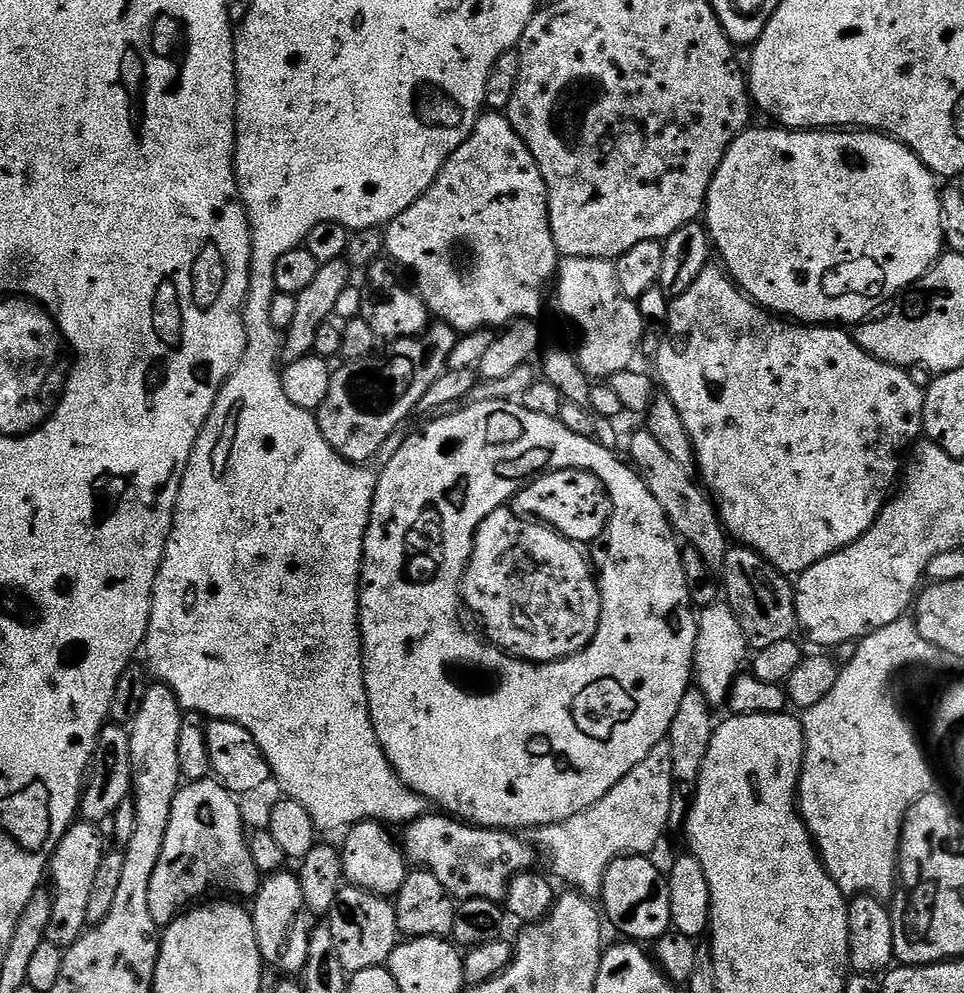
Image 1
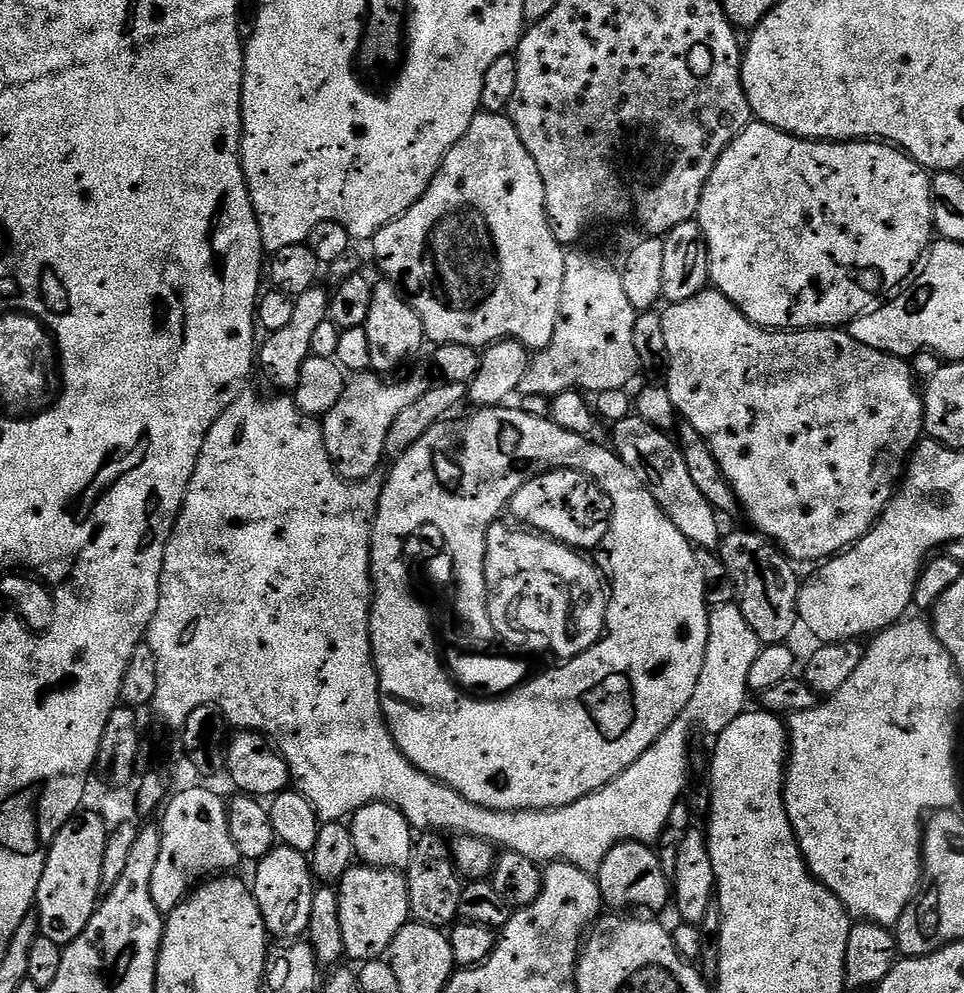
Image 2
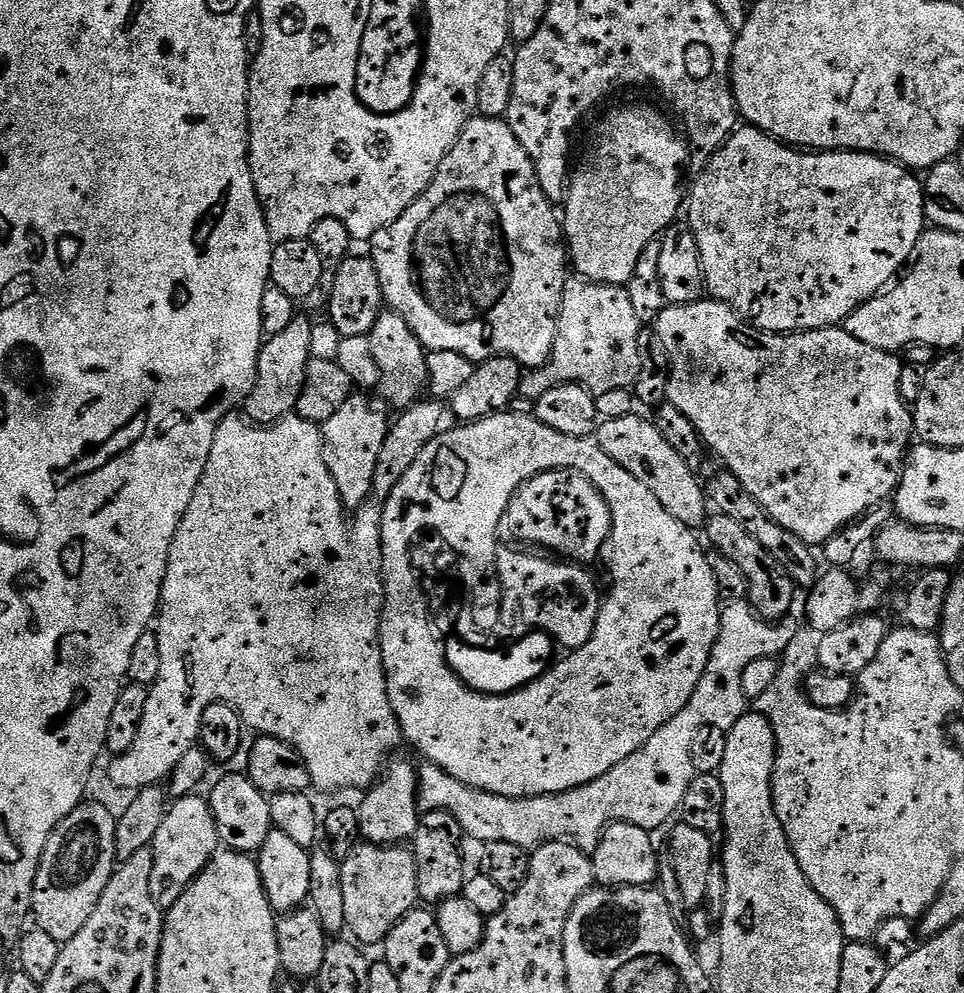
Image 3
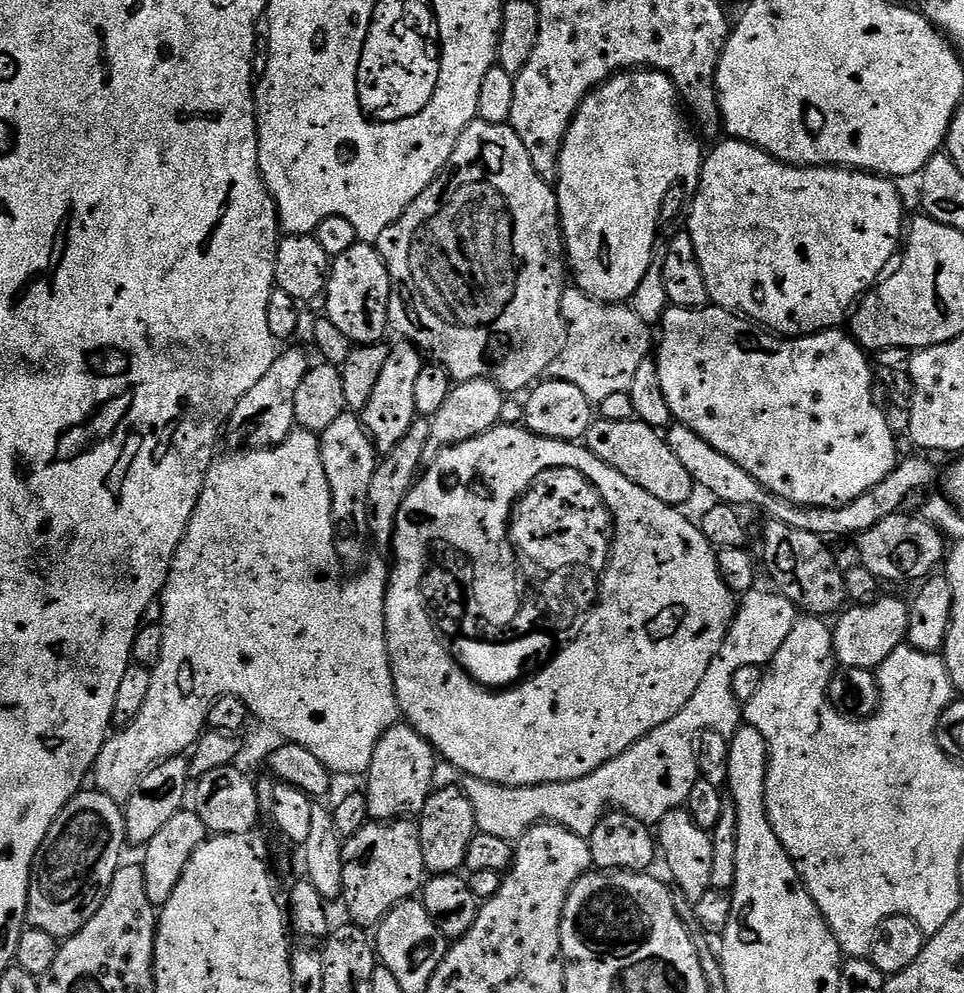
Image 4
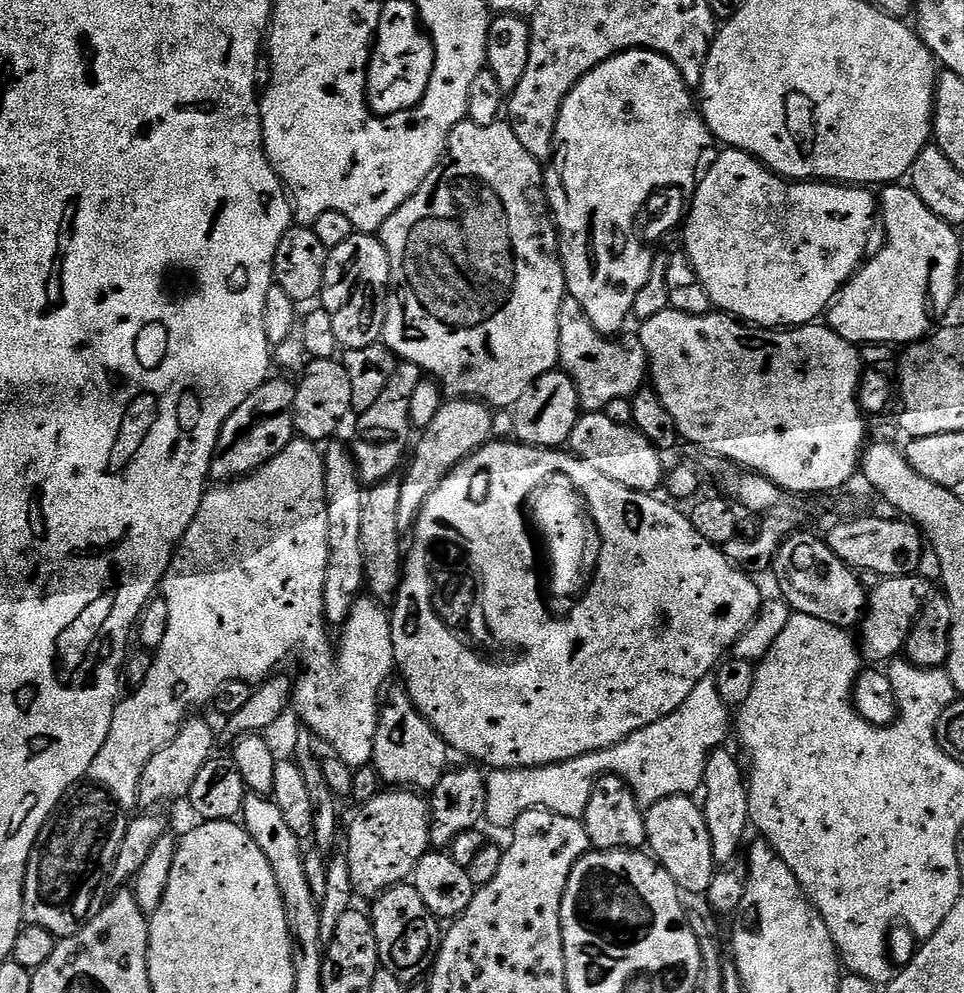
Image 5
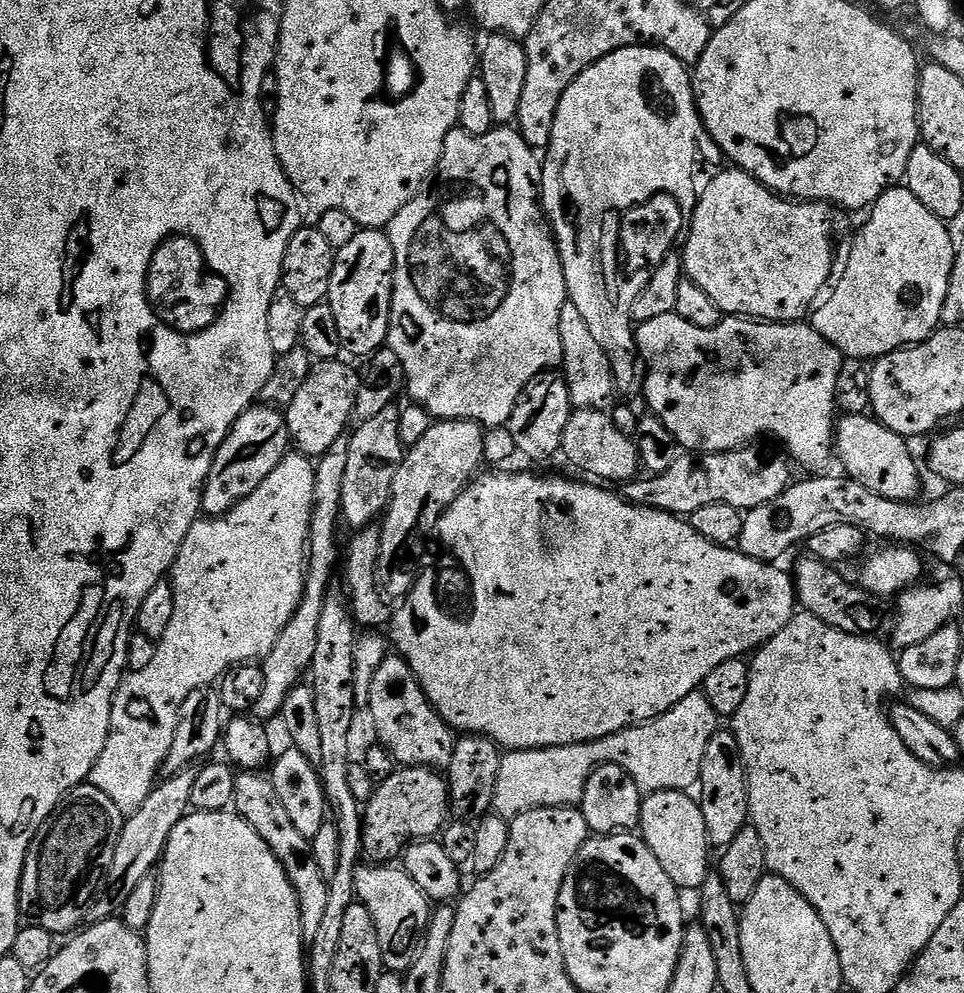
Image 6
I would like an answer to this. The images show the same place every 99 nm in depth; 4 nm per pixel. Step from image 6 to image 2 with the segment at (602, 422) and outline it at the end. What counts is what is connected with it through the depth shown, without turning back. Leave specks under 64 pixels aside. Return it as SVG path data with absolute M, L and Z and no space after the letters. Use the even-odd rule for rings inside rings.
M635 414L611 425L610 431L610 444L616 455L622 462L626 462L626 466L634 470L634 474L638 474L638 482L642 482L642 486L651 494L654 502L658 502L666 518L670 518L670 522L674 522L674 526L678 526L678 530L682 530L684 537L697 549L719 549L722 539L721 517L716 508L710 506L706 498L702 498L698 485L690 478L686 458L682 458L679 443L669 433L654 427Z

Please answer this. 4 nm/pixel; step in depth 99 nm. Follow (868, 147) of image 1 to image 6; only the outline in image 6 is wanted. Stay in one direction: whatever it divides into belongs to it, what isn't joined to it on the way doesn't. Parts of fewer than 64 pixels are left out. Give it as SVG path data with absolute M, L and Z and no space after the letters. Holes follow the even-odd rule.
M728 166L699 189L694 207L686 228L688 241L682 247L682 268L687 279L702 286L725 314L765 322L796 322L817 303L816 295L825 291L824 283L832 272L833 205L778 196L750 173Z

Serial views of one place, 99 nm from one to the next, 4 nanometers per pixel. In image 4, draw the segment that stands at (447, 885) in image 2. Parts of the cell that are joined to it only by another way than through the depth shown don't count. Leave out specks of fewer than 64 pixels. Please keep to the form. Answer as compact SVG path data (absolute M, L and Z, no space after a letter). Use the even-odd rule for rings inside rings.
M437 788L426 798L418 817L425 873L451 876L465 867L466 850L478 829L476 815L461 788Z

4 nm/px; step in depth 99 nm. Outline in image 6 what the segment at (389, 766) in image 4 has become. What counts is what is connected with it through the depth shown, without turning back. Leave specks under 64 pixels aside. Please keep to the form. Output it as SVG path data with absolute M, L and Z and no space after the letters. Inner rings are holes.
M399 654L385 655L382 666L374 670L374 678L366 693L368 712L376 727L376 736L381 745L387 748L397 765L410 768L447 769L454 754L457 737L454 729L434 710L426 698L414 670Z

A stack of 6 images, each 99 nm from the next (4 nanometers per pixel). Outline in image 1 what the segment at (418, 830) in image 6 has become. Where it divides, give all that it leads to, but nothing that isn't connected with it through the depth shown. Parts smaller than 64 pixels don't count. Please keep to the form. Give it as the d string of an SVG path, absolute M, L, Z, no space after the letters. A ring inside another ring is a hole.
M341 888L334 906L327 914L326 923L330 934L334 934L334 947L338 949L338 958L350 974L387 965L390 954L398 943L395 903L389 897L361 888Z

